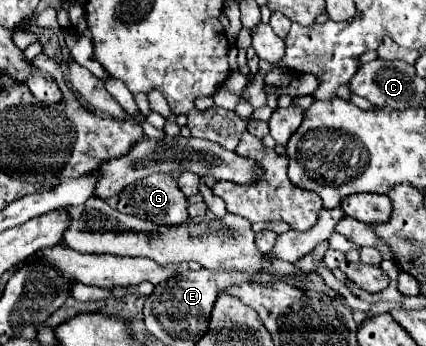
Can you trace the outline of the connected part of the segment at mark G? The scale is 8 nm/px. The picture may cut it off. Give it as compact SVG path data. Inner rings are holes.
M151 174L143 178L141 182L135 182L133 186L125 186L125 190L119 194L117 210L139 216L143 220L151 220L155 224L179 224L187 222L187 198L179 190L177 180L171 174Z

